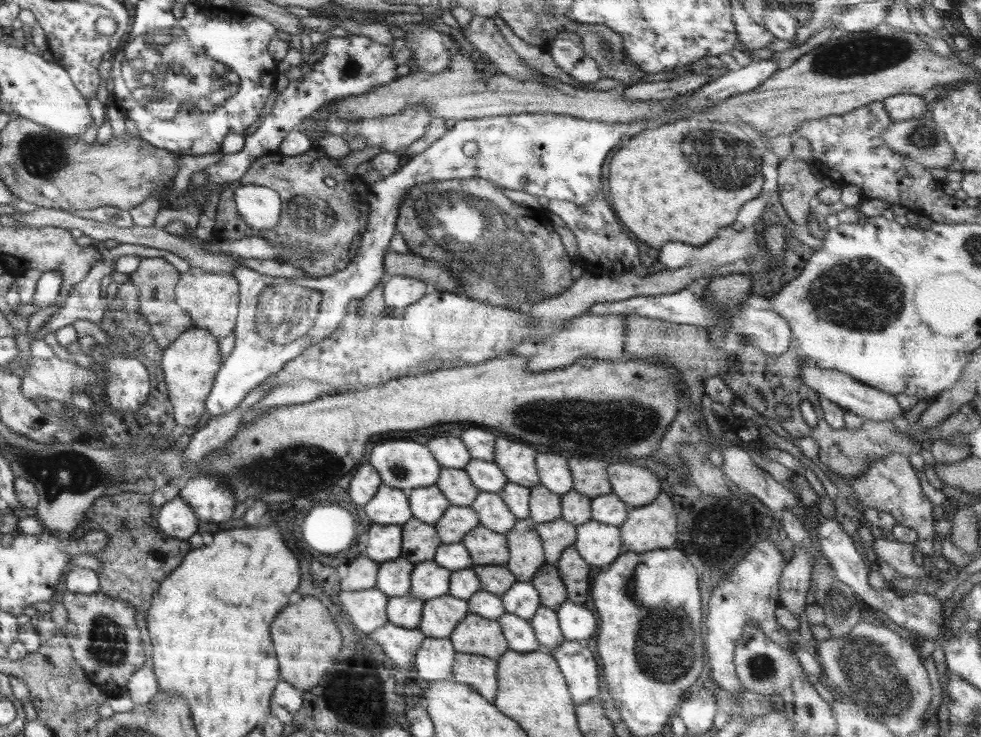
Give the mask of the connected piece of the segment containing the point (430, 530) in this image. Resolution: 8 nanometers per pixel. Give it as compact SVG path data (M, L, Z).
M412 517L403 527L404 552L401 553L400 558L415 565L432 561L442 543L436 526Z

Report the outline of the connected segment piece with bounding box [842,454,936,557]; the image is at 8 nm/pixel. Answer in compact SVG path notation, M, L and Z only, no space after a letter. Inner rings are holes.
M888 454L882 460L874 462L872 468L860 480L854 477L842 477L852 486L854 496L868 508L876 508L882 512L892 514L898 523L910 527L917 532L914 543L924 556L932 557L936 554L933 540L936 538L936 524L933 520L932 507L928 497L920 487L920 479L916 476L909 459L902 454Z

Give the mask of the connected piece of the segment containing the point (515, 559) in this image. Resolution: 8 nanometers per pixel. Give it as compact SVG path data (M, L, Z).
M530 517L517 519L515 525L505 533L509 559L504 565L518 580L531 581L536 571L546 563L536 525Z

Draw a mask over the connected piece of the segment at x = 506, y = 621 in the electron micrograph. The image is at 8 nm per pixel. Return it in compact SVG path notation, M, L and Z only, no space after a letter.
M505 612L503 616L497 618L497 621L500 623L510 650L523 653L541 650L542 647L536 638L530 620L524 620Z

